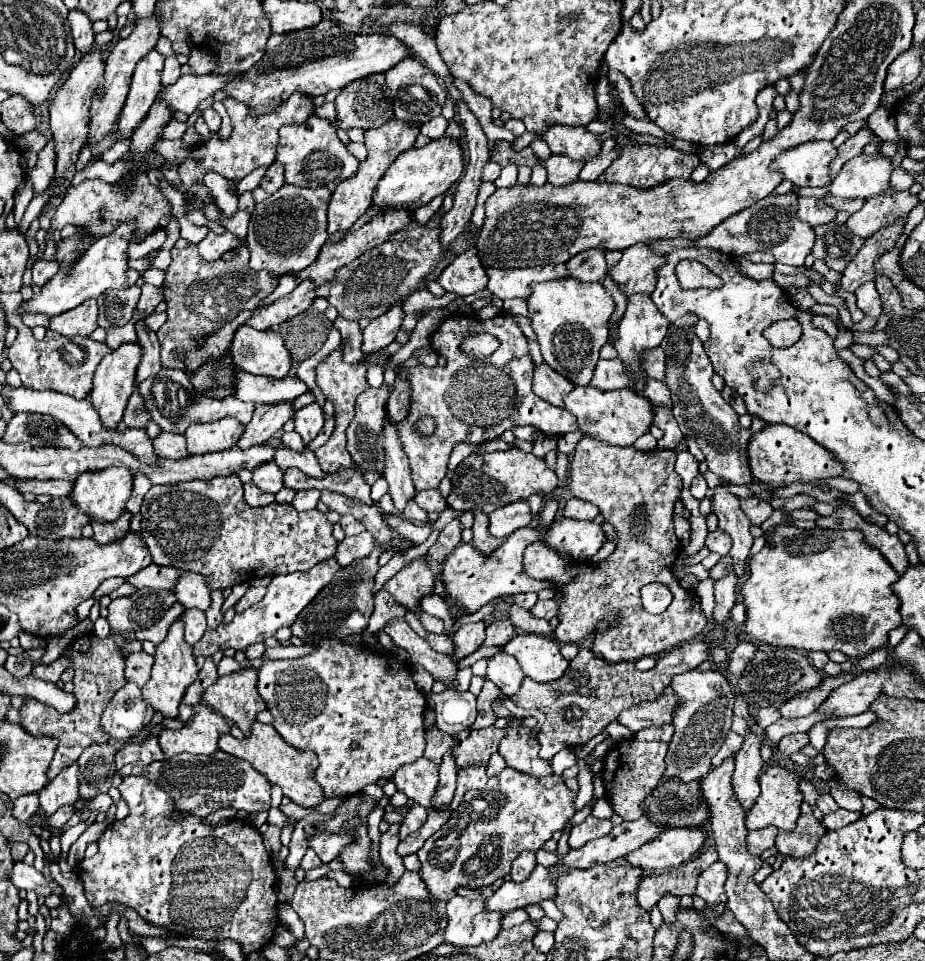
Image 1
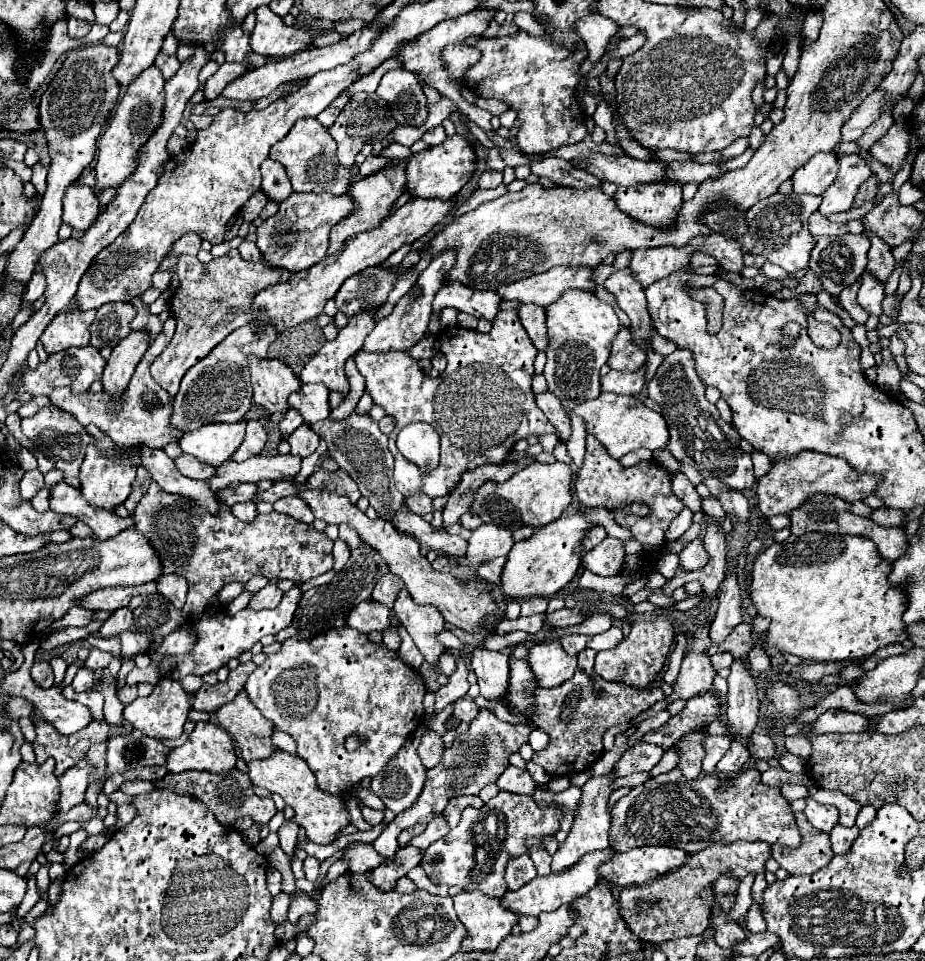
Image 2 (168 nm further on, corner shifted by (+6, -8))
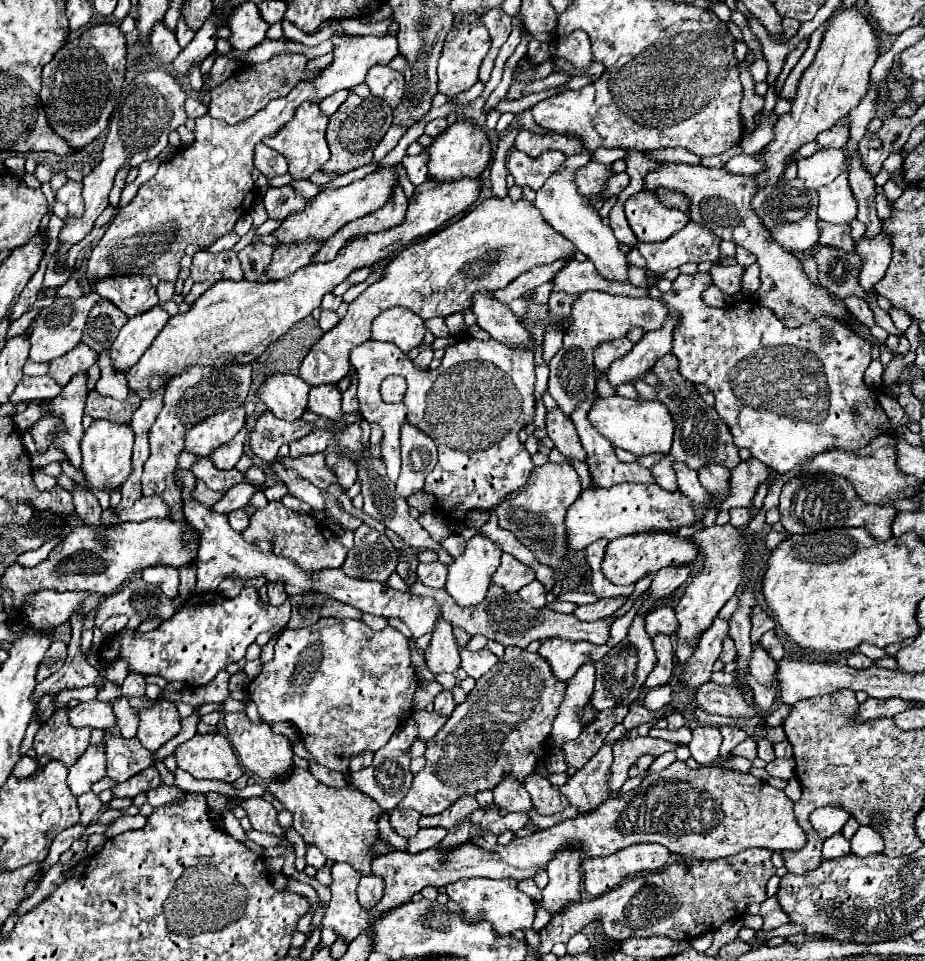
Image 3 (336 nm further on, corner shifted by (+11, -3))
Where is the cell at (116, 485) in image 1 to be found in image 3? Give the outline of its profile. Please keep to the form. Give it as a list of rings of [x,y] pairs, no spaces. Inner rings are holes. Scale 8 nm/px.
[[[94,420],[92,426],[84,432],[80,448],[82,448],[82,472],[86,476],[88,486],[94,490],[112,492],[120,488],[130,474],[130,456],[132,456],[134,434],[130,426],[120,426],[118,422]]]

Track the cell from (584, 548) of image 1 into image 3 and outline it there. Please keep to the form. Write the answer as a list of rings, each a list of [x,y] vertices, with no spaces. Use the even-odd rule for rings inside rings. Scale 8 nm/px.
[[[666,532],[630,534],[630,536],[620,536],[608,542],[606,554],[602,560],[602,572],[614,584],[632,584],[632,582],[638,582],[648,572],[658,572],[664,566],[694,562],[696,554],[698,554],[696,546],[692,546],[686,538],[680,538],[680,536],[670,536]]]

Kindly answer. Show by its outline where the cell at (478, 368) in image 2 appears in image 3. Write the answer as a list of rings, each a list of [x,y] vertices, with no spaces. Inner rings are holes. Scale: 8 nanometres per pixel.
[[[472,336],[458,338],[454,344],[444,348],[442,364],[436,370],[418,370],[408,354],[404,354],[392,342],[376,342],[366,340],[364,344],[352,348],[350,364],[356,368],[358,380],[358,400],[360,400],[360,414],[368,422],[376,422],[384,430],[382,438],[382,458],[386,462],[386,472],[392,482],[398,480],[400,474],[400,424],[412,422],[414,426],[422,428],[438,446],[438,464],[428,474],[424,490],[436,496],[436,509],[450,522],[464,520],[464,514],[474,508],[488,510],[500,502],[512,490],[524,486],[532,468],[532,458],[526,452],[524,444],[518,440],[518,432],[532,424],[536,412],[536,398],[534,398],[534,354],[526,346],[506,346],[498,340],[476,340]],[[398,374],[404,376],[408,382],[408,390],[402,402],[386,404],[380,398],[380,384],[386,376]]]

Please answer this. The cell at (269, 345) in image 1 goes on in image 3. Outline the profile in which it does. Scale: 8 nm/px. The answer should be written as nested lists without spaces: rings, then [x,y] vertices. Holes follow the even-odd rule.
[[[270,374],[260,384],[260,400],[282,420],[296,420],[304,414],[310,386],[294,374]]]

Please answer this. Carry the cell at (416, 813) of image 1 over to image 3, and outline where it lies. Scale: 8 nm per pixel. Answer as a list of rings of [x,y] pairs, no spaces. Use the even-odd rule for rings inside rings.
[[[394,810],[394,812],[390,812],[390,822],[392,822],[394,830],[404,838],[412,838],[412,834],[416,834],[418,820],[420,820],[420,814],[416,814],[416,810]]]

